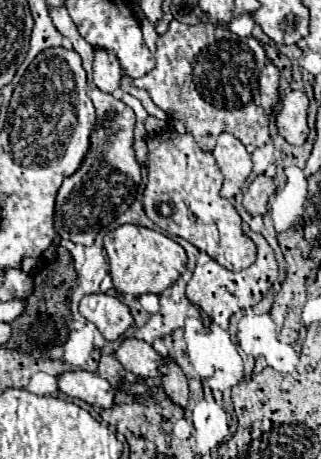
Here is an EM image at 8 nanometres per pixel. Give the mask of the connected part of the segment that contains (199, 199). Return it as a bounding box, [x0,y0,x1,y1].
[142,127,256,273]

